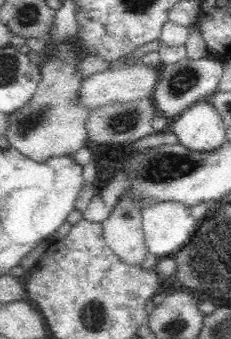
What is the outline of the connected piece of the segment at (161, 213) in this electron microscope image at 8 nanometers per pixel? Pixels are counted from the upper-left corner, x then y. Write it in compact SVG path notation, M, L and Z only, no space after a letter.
M182 200L159 201L142 209L147 250L160 257L188 244L198 222Z

